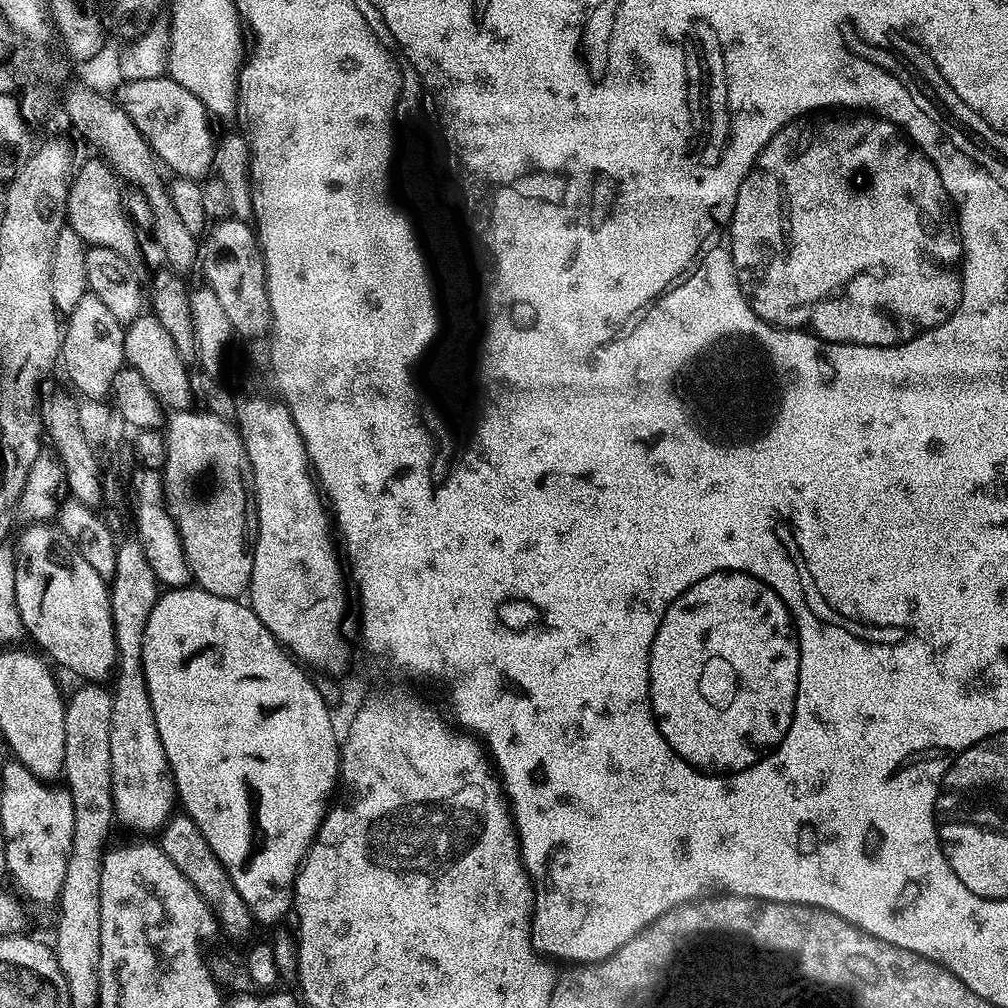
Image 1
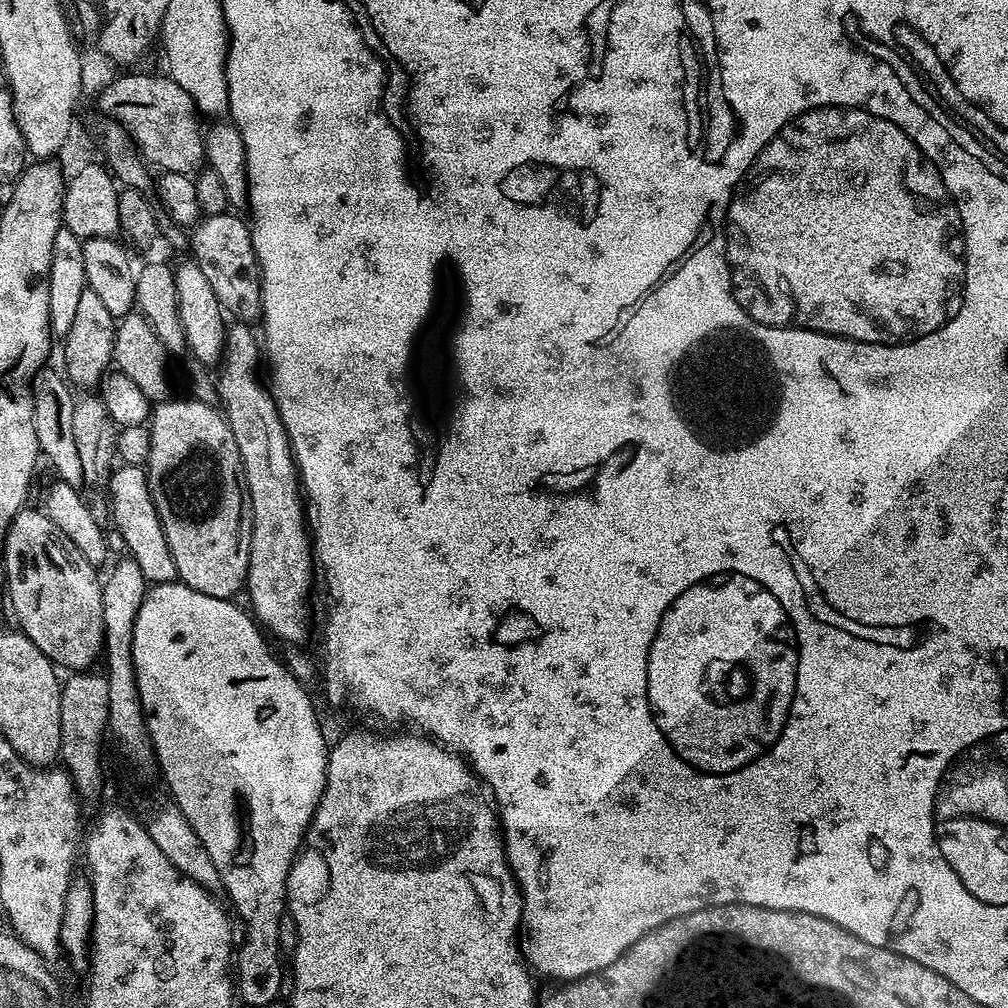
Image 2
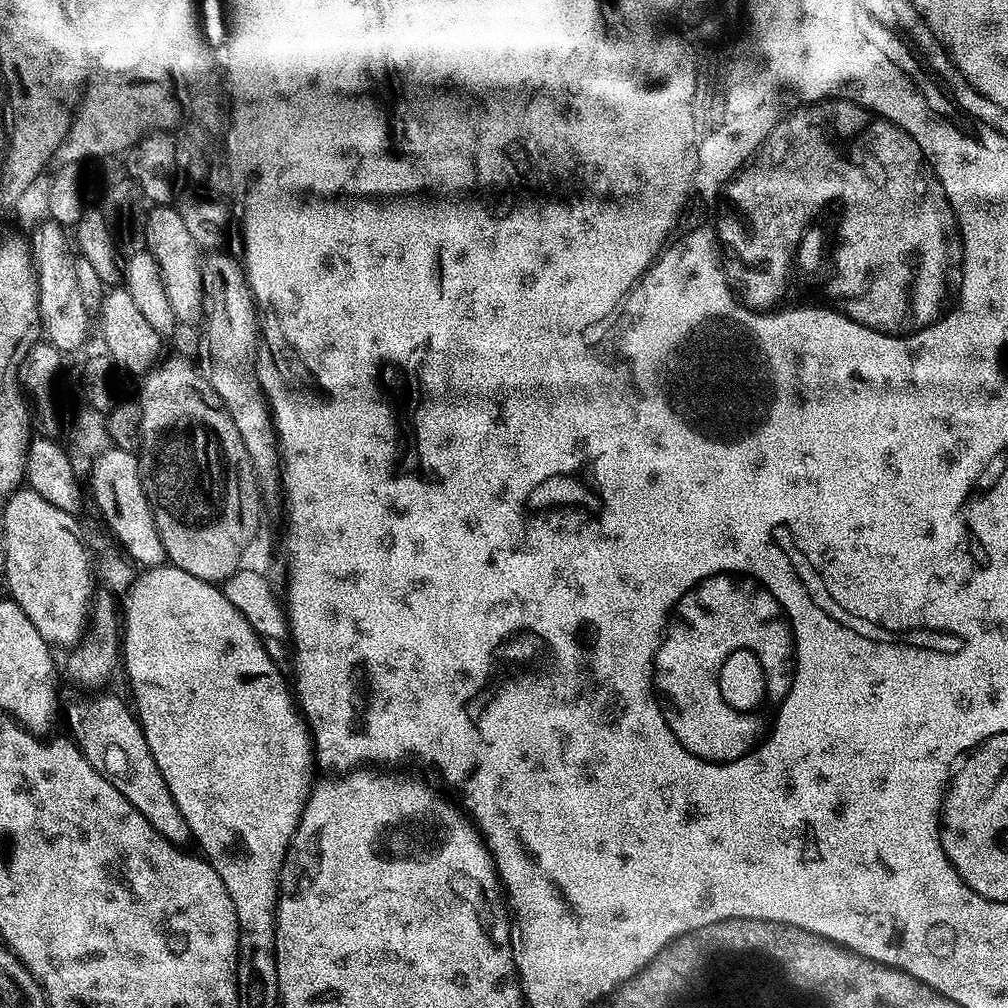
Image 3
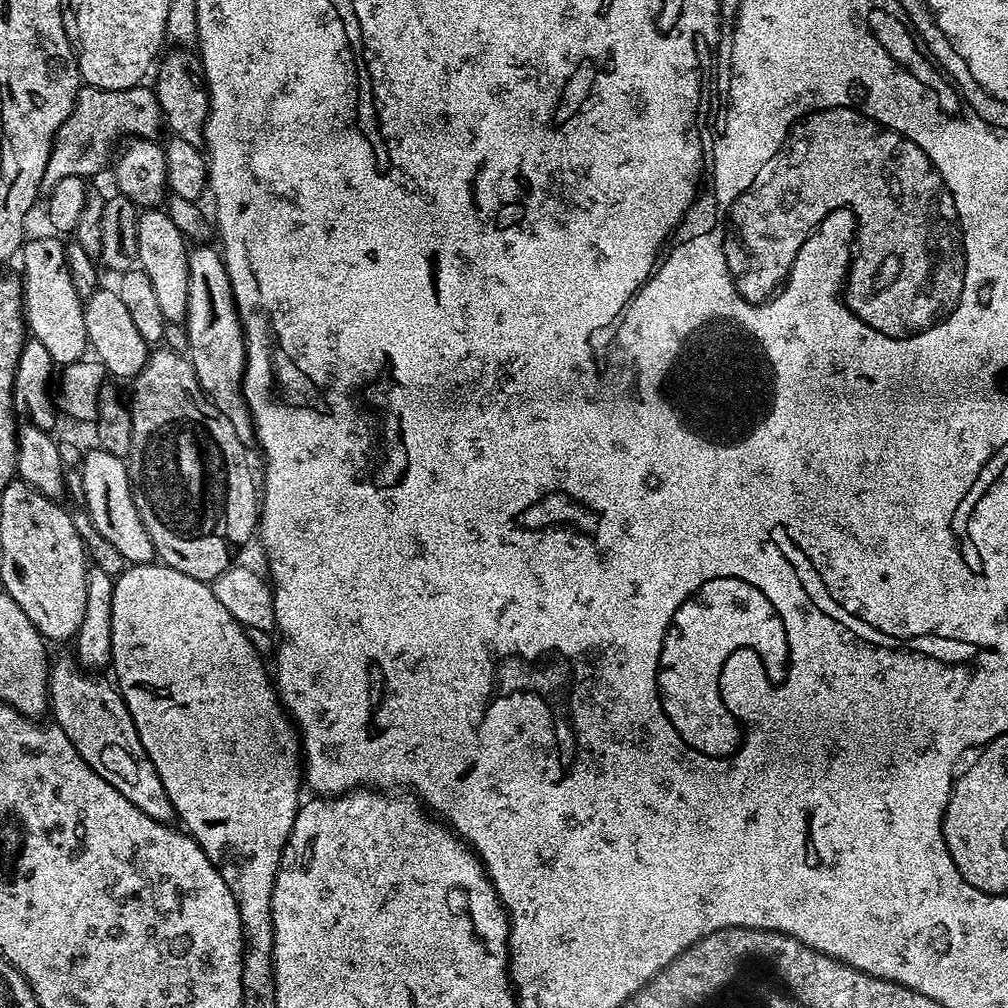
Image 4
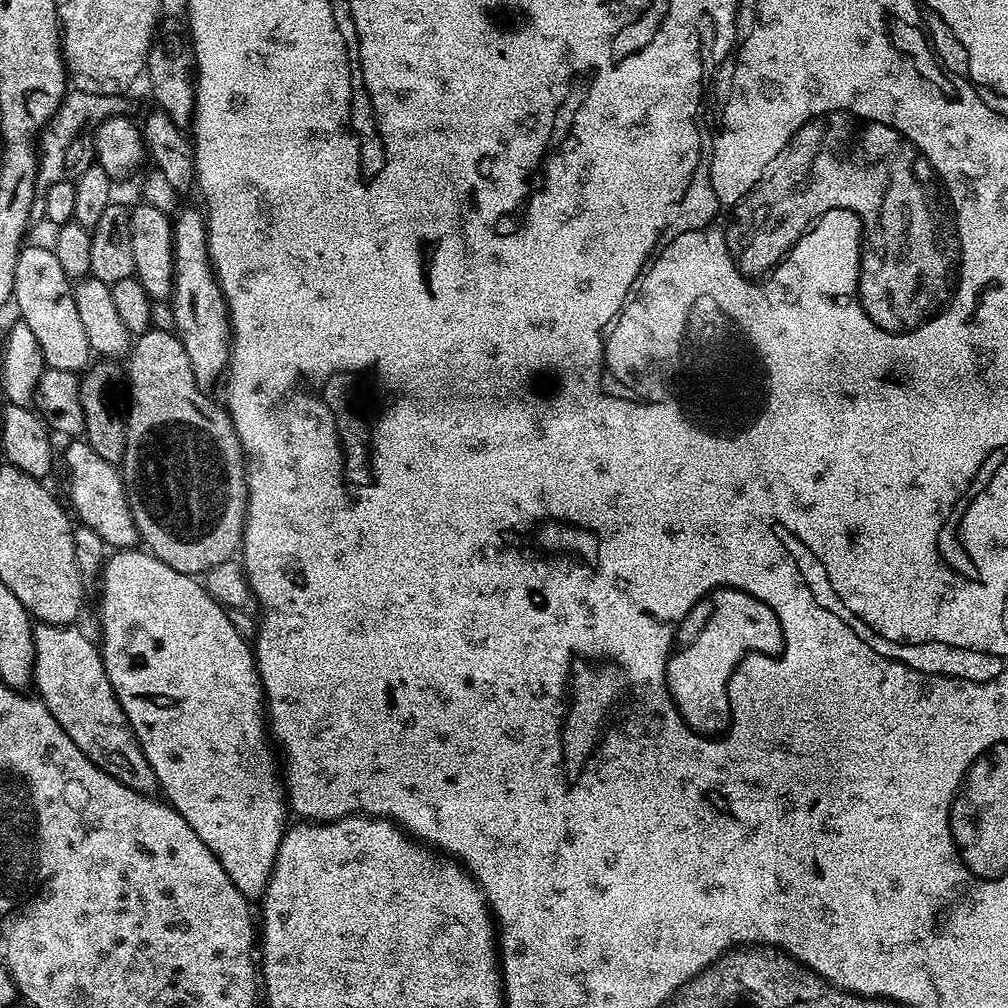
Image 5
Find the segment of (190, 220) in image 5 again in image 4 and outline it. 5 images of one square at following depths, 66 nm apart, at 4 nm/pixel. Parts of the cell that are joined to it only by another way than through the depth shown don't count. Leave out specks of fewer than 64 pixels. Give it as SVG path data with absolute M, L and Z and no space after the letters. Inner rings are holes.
M196 246L189 251L189 296L187 302L188 344L192 347L190 359L192 368L196 372L198 382L208 399L218 406L230 418L238 438L246 442L251 441L254 436L254 425L252 422L252 411L248 409L248 402L242 385L245 383L246 369L248 366L248 346L242 323L242 312L236 309L236 296L232 293L232 276L223 255L208 246Z

